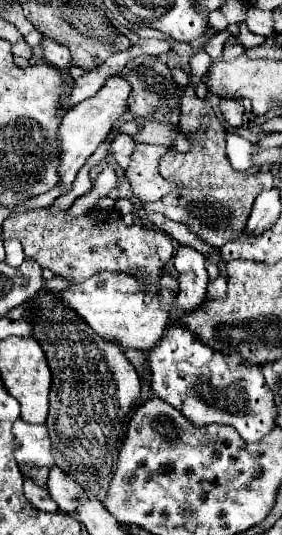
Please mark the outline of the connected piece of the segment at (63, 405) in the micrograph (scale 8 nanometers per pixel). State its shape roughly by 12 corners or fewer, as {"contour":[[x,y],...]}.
{"contour":[[55,292],[29,300],[53,374],[55,466],[111,476],[141,398],[123,350]]}

